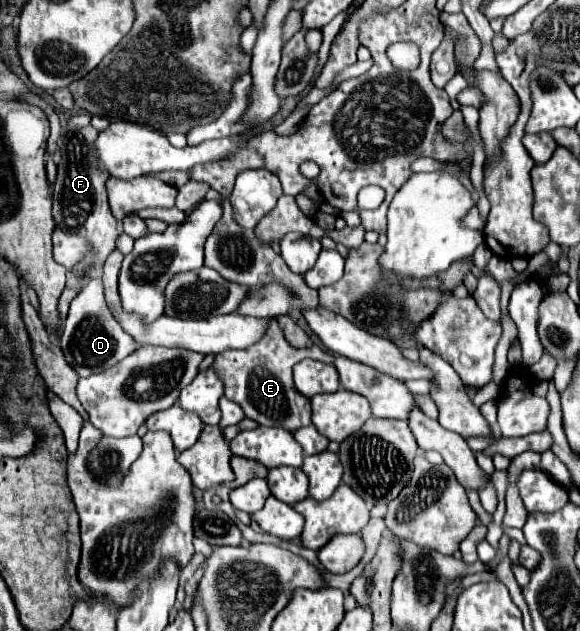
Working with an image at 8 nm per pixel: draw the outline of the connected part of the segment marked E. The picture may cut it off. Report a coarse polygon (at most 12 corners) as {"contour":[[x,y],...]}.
{"contour":[[278,322],[214,368],[246,418],[290,432],[312,424],[292,382],[320,348],[292,348]]}

